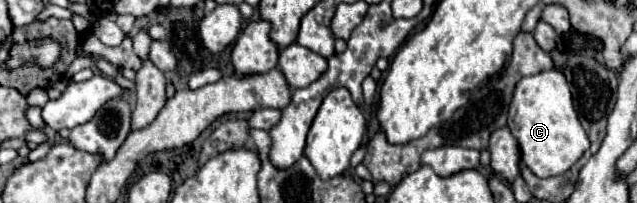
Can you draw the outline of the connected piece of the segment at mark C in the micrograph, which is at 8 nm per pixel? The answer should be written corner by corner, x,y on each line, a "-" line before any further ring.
559,68
543,70
517,82
507,126
519,142
523,164
539,178
567,172
583,156
583,152
589,150
587,132
577,120
565,74

